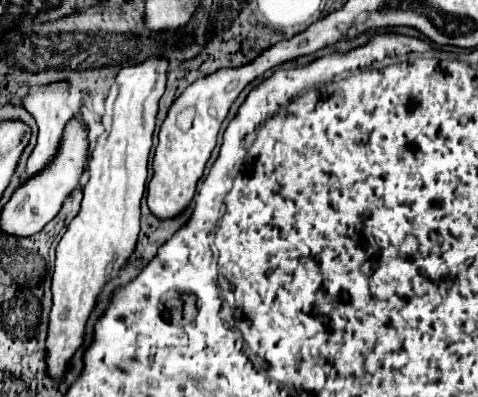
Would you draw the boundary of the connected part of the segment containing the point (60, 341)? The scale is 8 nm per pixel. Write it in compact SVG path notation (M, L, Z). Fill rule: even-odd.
M145 59L145 63L137 63L137 65L121 69L105 99L105 115L103 115L105 133L97 137L93 153L91 153L89 183L85 185L81 209L77 217L71 221L69 231L63 235L63 239L57 245L57 261L55 261L53 287L51 287L53 307L49 313L49 335L45 343L49 375L55 379L63 375L73 353L81 347L83 329L101 287L111 277L117 275L117 271L123 267L123 263L129 259L129 255L135 249L135 241L139 235L139 215L141 215L139 201L145 189L145 181L147 181L147 159L149 159L151 135L155 129L159 99L163 97L167 89L167 67L169 67L167 59Z

